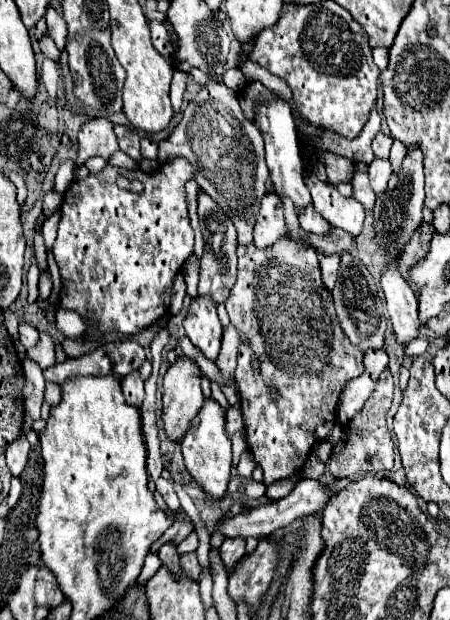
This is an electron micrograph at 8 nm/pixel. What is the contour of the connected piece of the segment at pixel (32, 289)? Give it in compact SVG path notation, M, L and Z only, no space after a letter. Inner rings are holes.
M35 255L32 257L32 264L28 270L27 274L27 289L29 304L34 303L38 299L38 281L39 281L40 271L38 268L38 263Z

